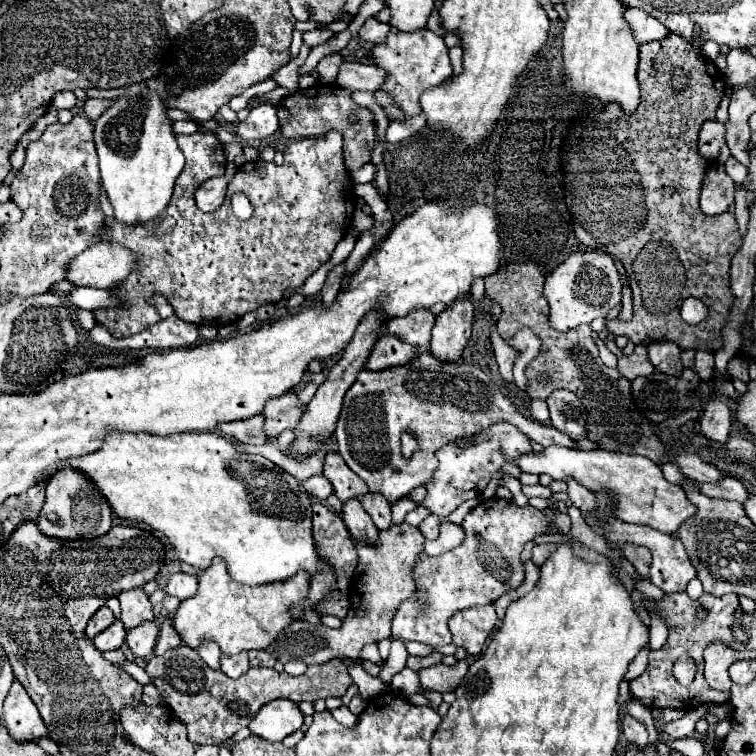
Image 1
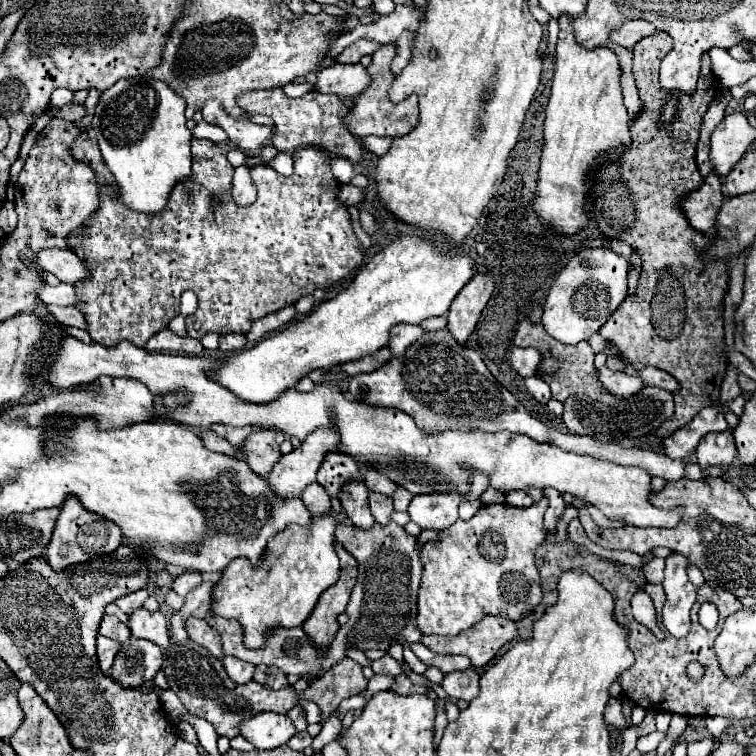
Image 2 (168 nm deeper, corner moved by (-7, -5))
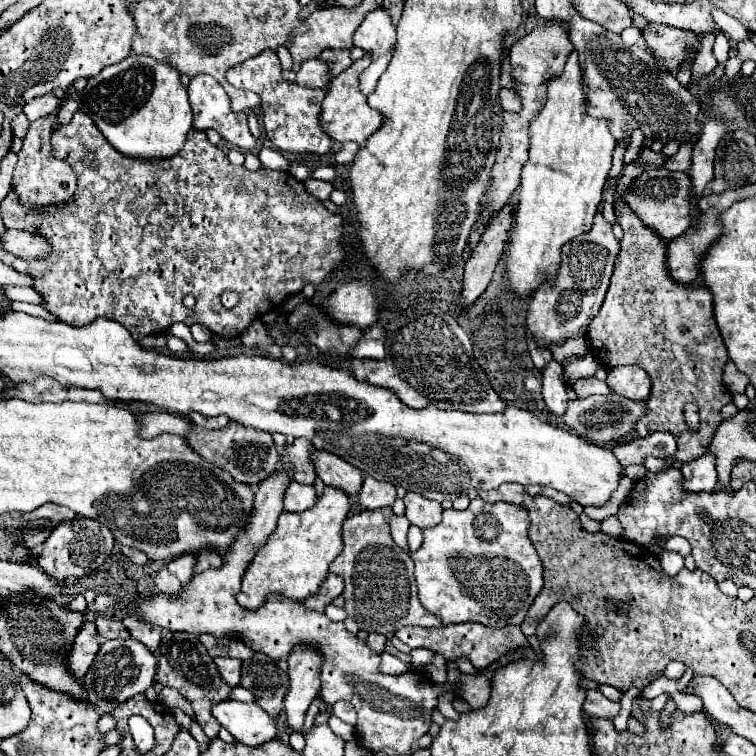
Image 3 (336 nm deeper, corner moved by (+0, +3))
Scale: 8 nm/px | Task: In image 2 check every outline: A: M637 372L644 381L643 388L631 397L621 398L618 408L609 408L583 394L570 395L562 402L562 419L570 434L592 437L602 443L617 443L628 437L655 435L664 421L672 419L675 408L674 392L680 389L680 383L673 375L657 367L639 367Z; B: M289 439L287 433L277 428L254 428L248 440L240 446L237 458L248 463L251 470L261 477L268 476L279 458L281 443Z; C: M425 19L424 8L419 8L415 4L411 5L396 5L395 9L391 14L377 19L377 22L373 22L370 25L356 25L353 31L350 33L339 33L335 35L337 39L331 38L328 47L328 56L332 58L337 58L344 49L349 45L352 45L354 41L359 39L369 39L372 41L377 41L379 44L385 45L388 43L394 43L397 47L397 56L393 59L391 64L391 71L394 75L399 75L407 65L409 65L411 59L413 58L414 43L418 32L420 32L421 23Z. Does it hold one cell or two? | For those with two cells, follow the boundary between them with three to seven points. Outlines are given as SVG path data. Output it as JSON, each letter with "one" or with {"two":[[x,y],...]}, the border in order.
{"A":{"two":[[644,386],[658,386],[673,392]]},"B":"one","C":"one"}

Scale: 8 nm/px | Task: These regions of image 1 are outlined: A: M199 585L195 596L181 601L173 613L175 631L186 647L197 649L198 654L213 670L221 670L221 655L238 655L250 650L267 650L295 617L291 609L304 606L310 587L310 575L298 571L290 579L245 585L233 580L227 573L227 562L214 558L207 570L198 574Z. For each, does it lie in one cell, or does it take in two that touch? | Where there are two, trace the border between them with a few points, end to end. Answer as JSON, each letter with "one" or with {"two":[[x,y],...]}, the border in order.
{"A":{"two":[[197,649],[205,640],[211,640],[219,647],[222,653]]}}

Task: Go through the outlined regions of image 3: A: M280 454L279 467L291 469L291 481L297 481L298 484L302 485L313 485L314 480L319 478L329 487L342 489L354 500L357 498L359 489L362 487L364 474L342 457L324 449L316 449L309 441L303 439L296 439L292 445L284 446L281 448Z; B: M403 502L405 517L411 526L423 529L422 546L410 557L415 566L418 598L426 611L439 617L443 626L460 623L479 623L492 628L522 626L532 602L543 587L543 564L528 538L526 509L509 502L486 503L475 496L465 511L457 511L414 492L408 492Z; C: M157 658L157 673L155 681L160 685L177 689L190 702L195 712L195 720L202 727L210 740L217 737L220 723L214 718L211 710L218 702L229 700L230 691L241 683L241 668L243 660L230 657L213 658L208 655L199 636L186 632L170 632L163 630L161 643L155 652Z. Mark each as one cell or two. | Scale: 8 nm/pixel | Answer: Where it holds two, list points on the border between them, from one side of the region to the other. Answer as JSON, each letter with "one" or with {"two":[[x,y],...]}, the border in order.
{"A":{"two":[[315,448],[309,453],[309,460],[317,477]]},"B":{"two":[[444,506],[437,523],[423,529]]},"C":{"two":[[214,658],[213,663],[217,668],[217,673],[226,683],[233,687]]}}

